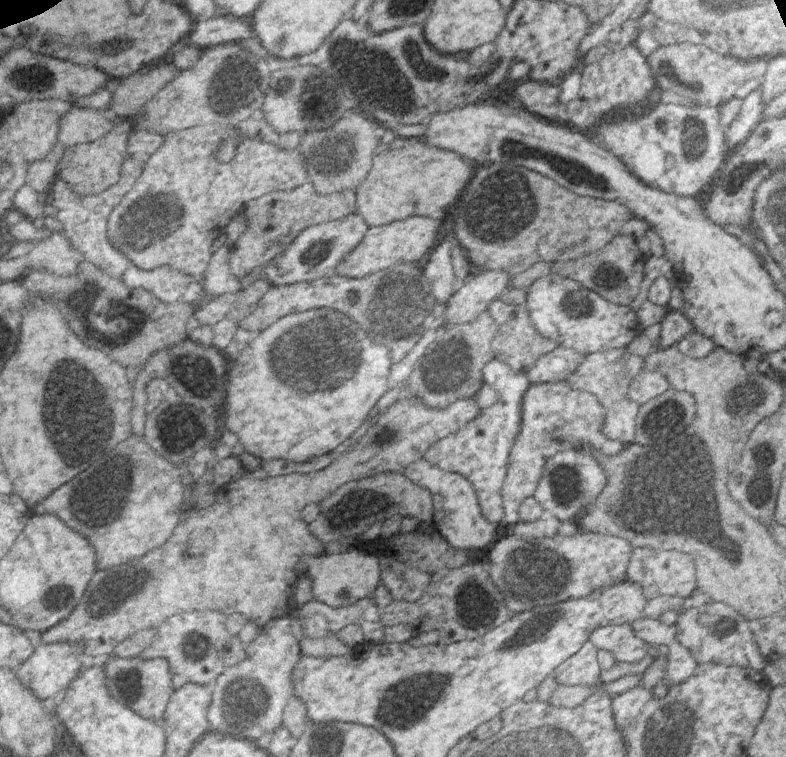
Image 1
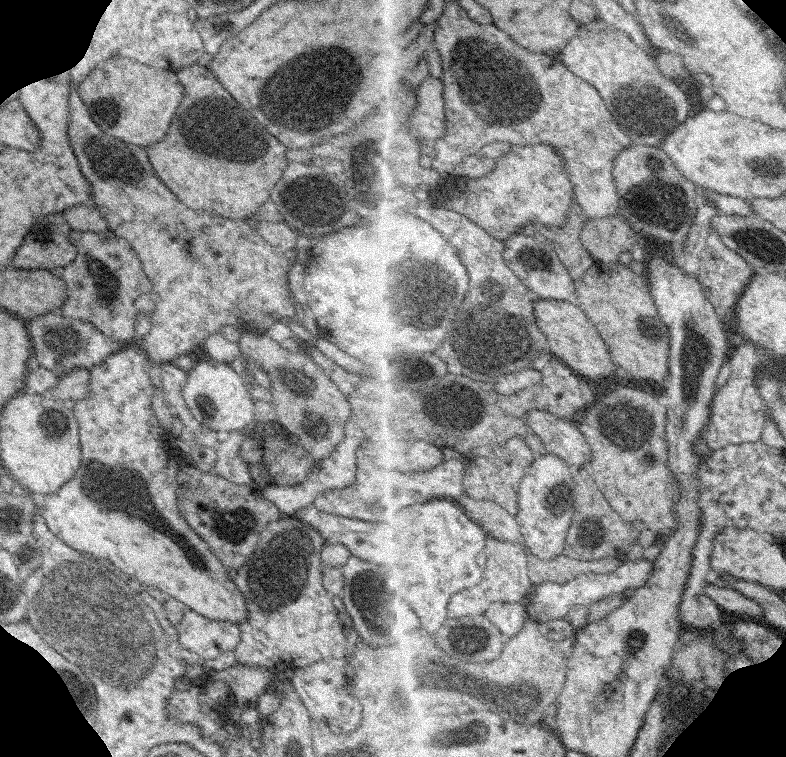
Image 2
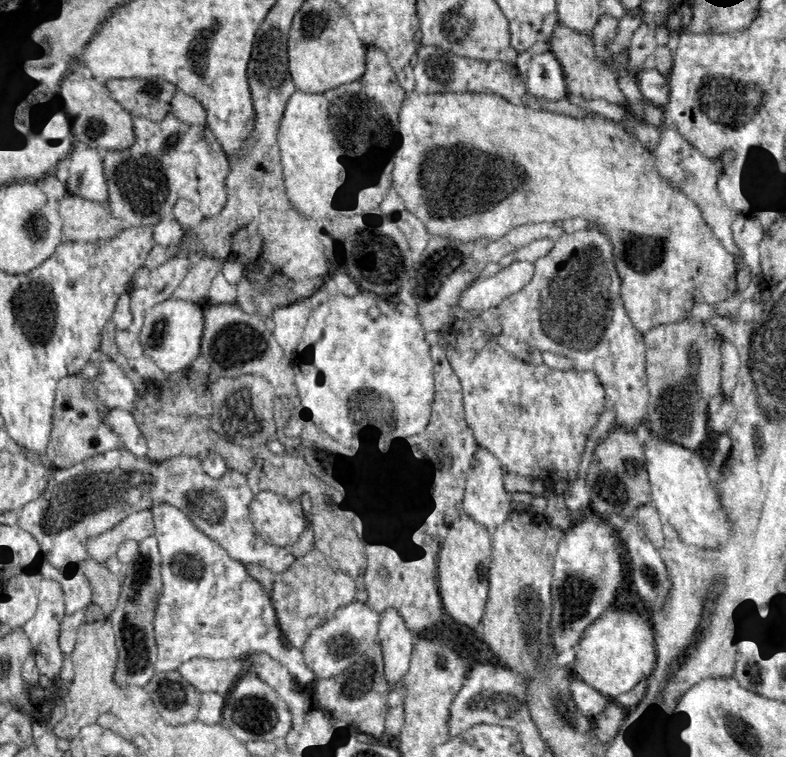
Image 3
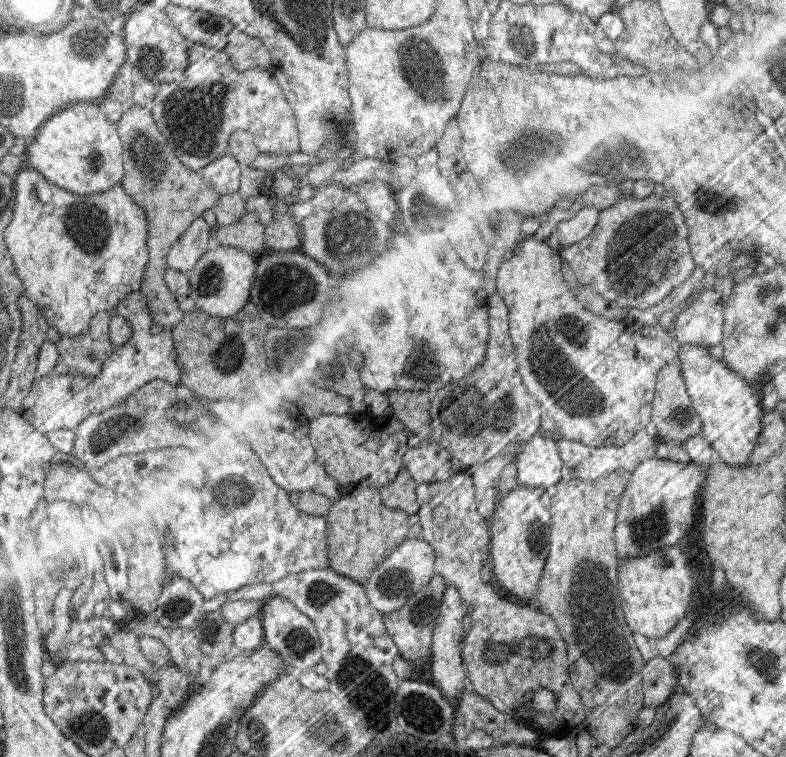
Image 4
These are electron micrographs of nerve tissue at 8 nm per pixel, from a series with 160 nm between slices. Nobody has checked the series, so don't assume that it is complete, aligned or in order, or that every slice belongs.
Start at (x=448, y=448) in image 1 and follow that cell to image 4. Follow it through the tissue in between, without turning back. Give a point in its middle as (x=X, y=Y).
(x=160, y=413)

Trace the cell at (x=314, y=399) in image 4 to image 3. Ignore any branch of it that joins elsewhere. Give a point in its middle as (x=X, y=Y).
(x=335, y=535)

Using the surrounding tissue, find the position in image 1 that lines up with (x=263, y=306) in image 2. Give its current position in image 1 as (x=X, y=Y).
(x=271, y=518)

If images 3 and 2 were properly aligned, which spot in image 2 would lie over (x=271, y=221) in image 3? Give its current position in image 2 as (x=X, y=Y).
(x=205, y=252)

